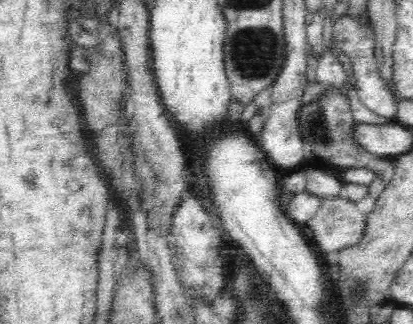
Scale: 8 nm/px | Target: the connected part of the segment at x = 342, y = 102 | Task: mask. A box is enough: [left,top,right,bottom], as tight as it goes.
[294,83,396,214]

